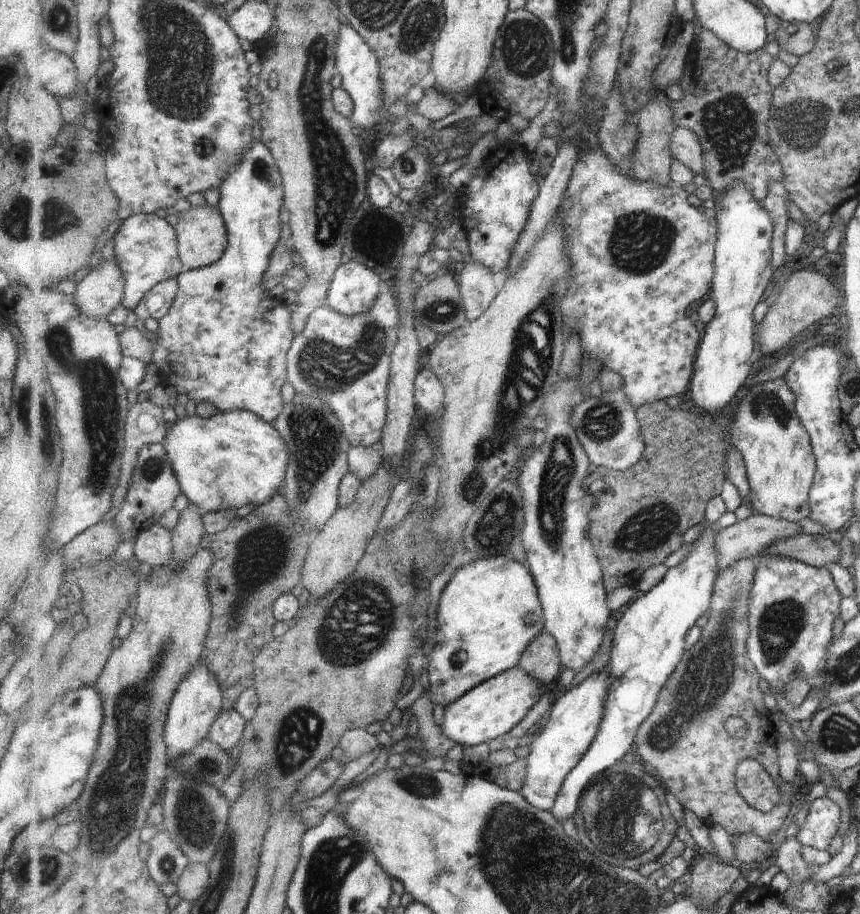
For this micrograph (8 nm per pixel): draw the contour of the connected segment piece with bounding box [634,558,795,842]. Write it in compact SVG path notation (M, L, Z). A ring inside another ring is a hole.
M746 558L738 560L734 565L719 570L718 577L716 578L716 584L714 586L710 613L707 615L708 622L702 628L701 640L699 640L699 642L697 642L692 649L687 648L684 652L682 661L679 665L677 665L677 670L675 670L675 672L670 676L667 686L665 686L665 688L660 692L656 709L653 710L653 712L647 717L647 720L641 724L640 729L638 730L634 752L638 755L638 759L645 761L647 765L651 766L652 771L659 772L659 774L661 774L661 780L665 783L664 787L668 789L671 794L675 796L675 798L677 798L683 808L694 812L694 814L709 828L713 825L723 825L732 835L756 834L763 840L770 842L769 836L771 836L773 832L777 832L777 830L783 826L783 820L785 820L785 818L791 814L791 810L793 810L795 788L793 788L791 783L786 783L781 780L781 776L779 776L779 756L777 756L777 745L779 744L781 738L778 736L777 730L773 725L771 712L767 710L767 706L765 706L765 702L763 702L763 698L765 698L765 696L763 696L763 692L759 690L759 684L761 684L761 682L759 682L760 674L757 672L757 667L753 664L753 662L751 662L751 658L749 658L748 653L748 640L750 635L750 604L756 573L756 565L756 559ZM683 676L685 676L685 702L689 702L689 704L685 704L685 706L683 706L683 704L679 704L679 702L677 702L677 696L675 696L675 694L677 694L677 690L679 690L677 682L679 682ZM731 716L742 718L747 724L749 730L745 737L741 737L740 739L731 738L731 734L729 734L729 732L727 732L727 728L725 728L725 722L727 722ZM745 759L757 759L762 765L765 765L768 773L772 775L778 789L780 790L780 803L776 807L773 807L769 812L759 810L757 807L750 805L738 790L738 786L736 785L736 772L738 771L741 762Z

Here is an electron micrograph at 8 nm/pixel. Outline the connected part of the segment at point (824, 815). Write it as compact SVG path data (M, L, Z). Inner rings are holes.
M819 796L812 802L805 822L795 835L802 844L825 850L832 838L837 836L838 824L839 807L831 799Z

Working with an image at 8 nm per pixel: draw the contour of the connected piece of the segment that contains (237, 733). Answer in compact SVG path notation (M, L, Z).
M235 709L223 710L212 724L208 739L231 752L237 752L248 722Z

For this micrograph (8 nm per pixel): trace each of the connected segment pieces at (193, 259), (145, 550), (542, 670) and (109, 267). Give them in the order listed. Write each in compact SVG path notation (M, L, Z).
M207 205L192 206L188 213L178 216L179 222L175 224L175 227L178 234L179 256L185 270L202 269L219 262L228 245L228 226L219 208L210 208Z
M159 524L141 531L134 544L135 558L152 568L169 564L174 558L172 531Z
M543 629L525 650L520 666L544 685L557 680L563 670L556 638Z
M115 259L100 263L82 279L73 296L81 312L94 319L107 318L121 305L126 287Z

